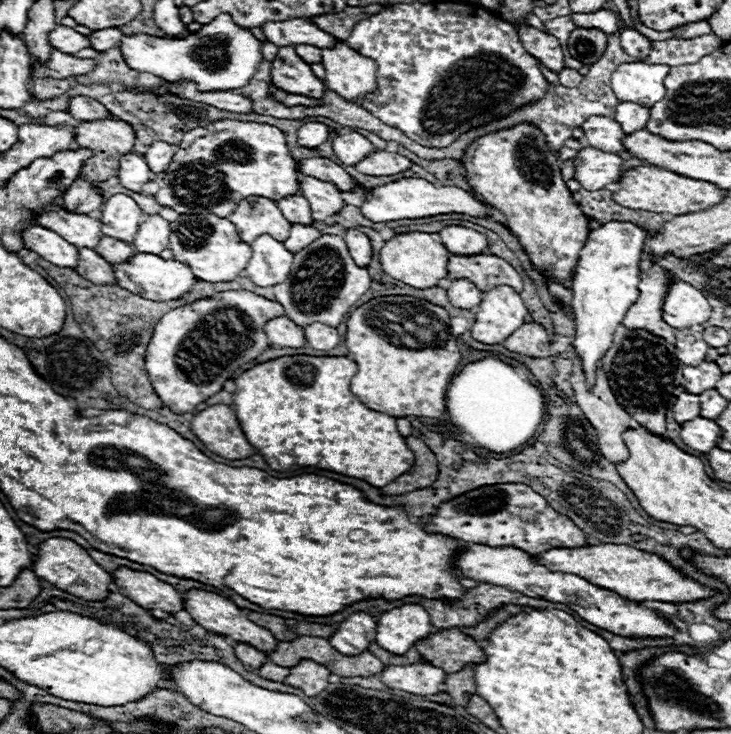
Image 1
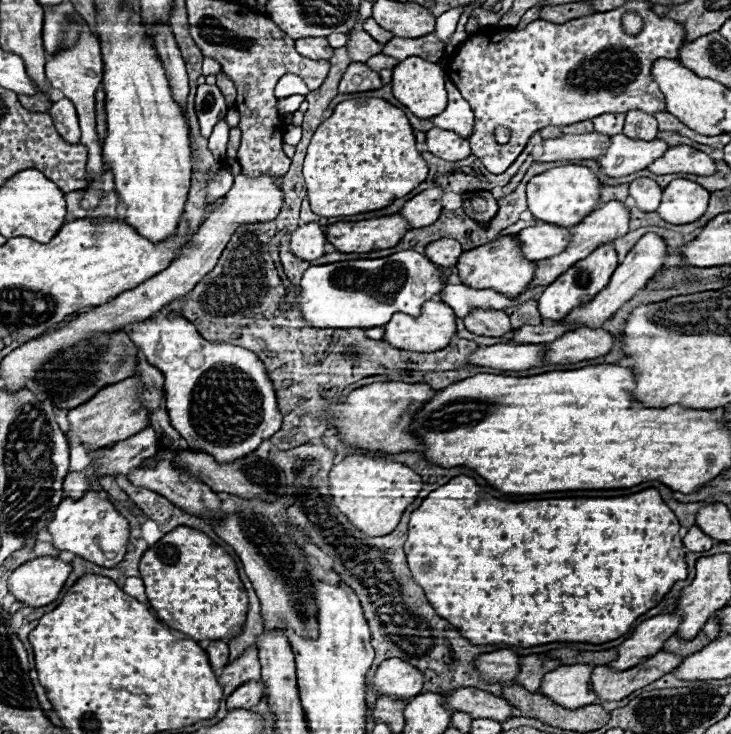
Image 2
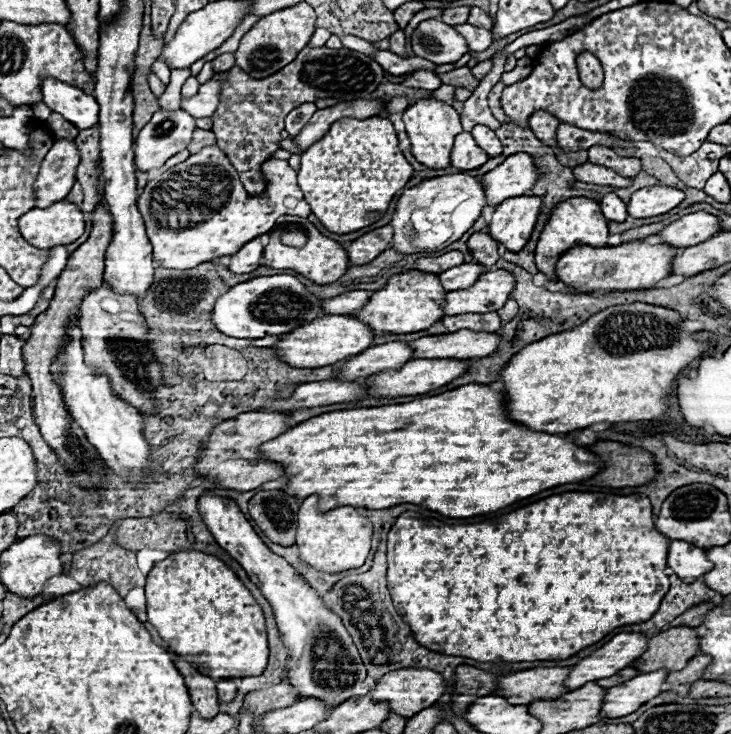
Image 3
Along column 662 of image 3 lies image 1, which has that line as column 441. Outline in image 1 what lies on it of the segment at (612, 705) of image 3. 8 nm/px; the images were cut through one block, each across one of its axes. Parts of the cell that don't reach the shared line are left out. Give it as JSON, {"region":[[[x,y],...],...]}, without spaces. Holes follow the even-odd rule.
{"region":[[[416,662],[408,666],[390,664],[380,672],[380,680],[388,688],[410,692],[416,696],[430,696],[442,692],[444,678],[444,670],[428,662]]]}

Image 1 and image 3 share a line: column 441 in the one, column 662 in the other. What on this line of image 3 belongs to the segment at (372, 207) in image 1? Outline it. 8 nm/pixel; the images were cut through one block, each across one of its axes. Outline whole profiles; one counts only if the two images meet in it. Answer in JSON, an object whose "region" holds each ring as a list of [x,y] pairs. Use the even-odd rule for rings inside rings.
{"region":[[[646,186],[632,194],[628,202],[628,214],[632,218],[652,218],[676,208],[686,194],[670,186]]]}

